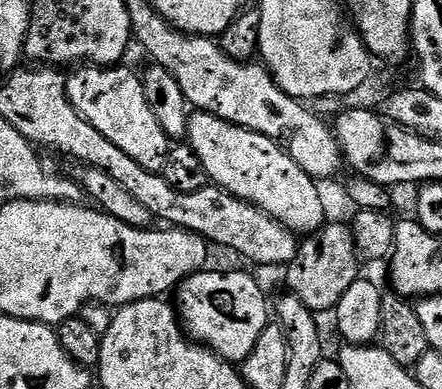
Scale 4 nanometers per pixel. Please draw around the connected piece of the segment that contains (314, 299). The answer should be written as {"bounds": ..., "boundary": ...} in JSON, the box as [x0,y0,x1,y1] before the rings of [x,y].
{"bounds":[284,222,359,313],"boundary":[[[326,222],[298,246],[297,255],[284,268],[288,294],[299,297],[314,313],[332,312],[339,305],[343,293],[359,278],[359,254],[352,226],[346,223]]]}

